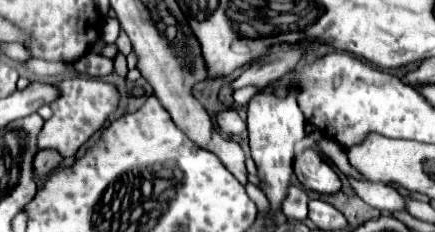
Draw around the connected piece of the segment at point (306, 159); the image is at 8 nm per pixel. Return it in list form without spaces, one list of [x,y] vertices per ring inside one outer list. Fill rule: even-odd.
[[[303,150],[295,156],[295,174],[305,190],[313,190],[319,194],[335,194],[341,188],[341,180],[337,172],[325,162],[321,152]]]

